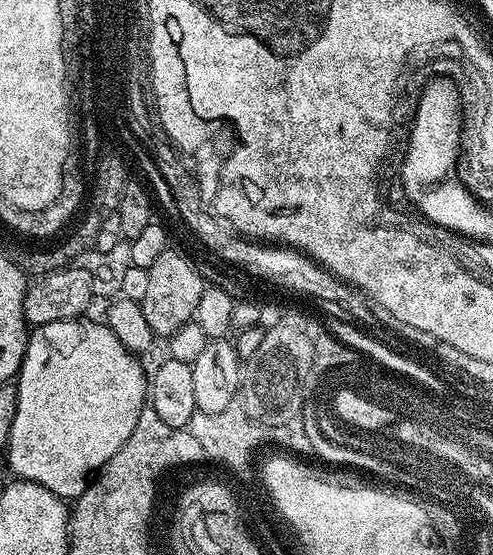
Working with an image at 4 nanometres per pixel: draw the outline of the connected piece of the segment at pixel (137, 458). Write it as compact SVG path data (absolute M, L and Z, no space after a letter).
M153 409L142 410L139 420L135 420L135 432L107 460L100 470L92 475L85 491L72 503L69 528L75 528L75 534L135 534L137 520L143 520L148 514L152 481L162 466L176 463L179 467L192 467L192 462L205 458L206 443L192 434L192 429L171 427Z

